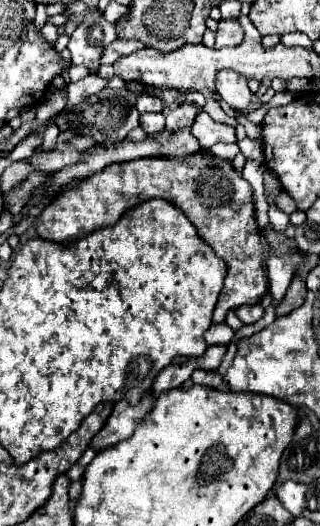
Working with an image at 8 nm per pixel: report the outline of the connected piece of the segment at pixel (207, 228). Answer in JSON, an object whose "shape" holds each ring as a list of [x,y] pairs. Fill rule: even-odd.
{"shape":[[[200,149],[192,157],[146,157],[112,163],[102,171],[82,179],[76,187],[62,191],[38,215],[36,233],[46,241],[72,243],[96,229],[114,225],[126,211],[130,199],[166,199],[194,223],[198,237],[226,261],[228,275],[214,309],[214,323],[222,323],[226,313],[240,305],[254,305],[268,293],[264,255],[270,251],[256,225],[256,209],[250,183],[234,171],[232,163]]]}

